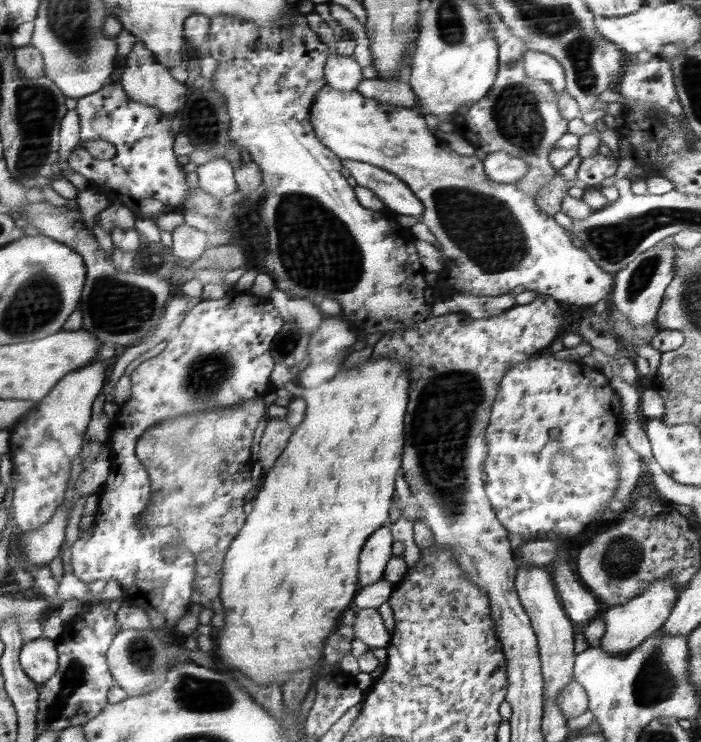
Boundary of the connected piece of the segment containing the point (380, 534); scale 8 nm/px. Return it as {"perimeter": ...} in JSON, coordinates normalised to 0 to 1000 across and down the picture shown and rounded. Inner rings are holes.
{"perimeter":[[[556,708],[545,709],[539,717],[534,717],[534,722],[528,725],[528,730],[522,733],[522,739],[516,741],[516,755],[514,761],[514,784],[518,790],[525,790],[539,780],[546,779],[551,760],[561,751],[558,739],[562,725],[558,718]]]}

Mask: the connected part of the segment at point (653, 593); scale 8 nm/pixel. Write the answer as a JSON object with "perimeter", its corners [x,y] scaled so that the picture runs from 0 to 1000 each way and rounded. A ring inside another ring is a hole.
{"perimeter":[[[959,780],[933,783],[933,787],[927,787],[922,798],[913,799],[904,805],[904,809],[866,822],[860,829],[860,834],[864,837],[864,852],[849,869],[863,876],[864,880],[876,883],[896,880],[899,876],[910,873],[916,864],[930,857],[949,841],[960,817],[969,807],[967,791],[961,788]]]}

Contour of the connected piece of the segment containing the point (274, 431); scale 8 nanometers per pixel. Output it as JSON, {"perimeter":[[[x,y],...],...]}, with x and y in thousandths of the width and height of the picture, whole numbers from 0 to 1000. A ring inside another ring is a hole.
{"perimeter":[[[382,565],[382,574],[369,598],[368,625],[374,637],[388,631],[399,615],[402,604],[408,604],[411,590],[417,588],[417,577],[405,569],[405,565]]]}

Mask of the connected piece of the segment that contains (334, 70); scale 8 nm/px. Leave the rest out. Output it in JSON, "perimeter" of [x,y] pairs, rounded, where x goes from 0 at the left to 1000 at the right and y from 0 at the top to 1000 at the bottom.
{"perimeter":[[[478,61],[469,65],[469,81],[465,88],[465,115],[488,125],[509,123],[519,108],[511,84],[502,75],[479,73]]]}

